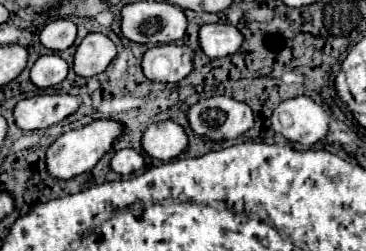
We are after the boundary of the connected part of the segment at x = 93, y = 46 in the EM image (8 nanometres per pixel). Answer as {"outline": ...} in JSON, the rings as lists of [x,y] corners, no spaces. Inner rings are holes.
{"outline":[[[90,33],[82,39],[74,55],[74,71],[82,77],[104,73],[116,57],[116,45],[102,33]]]}

